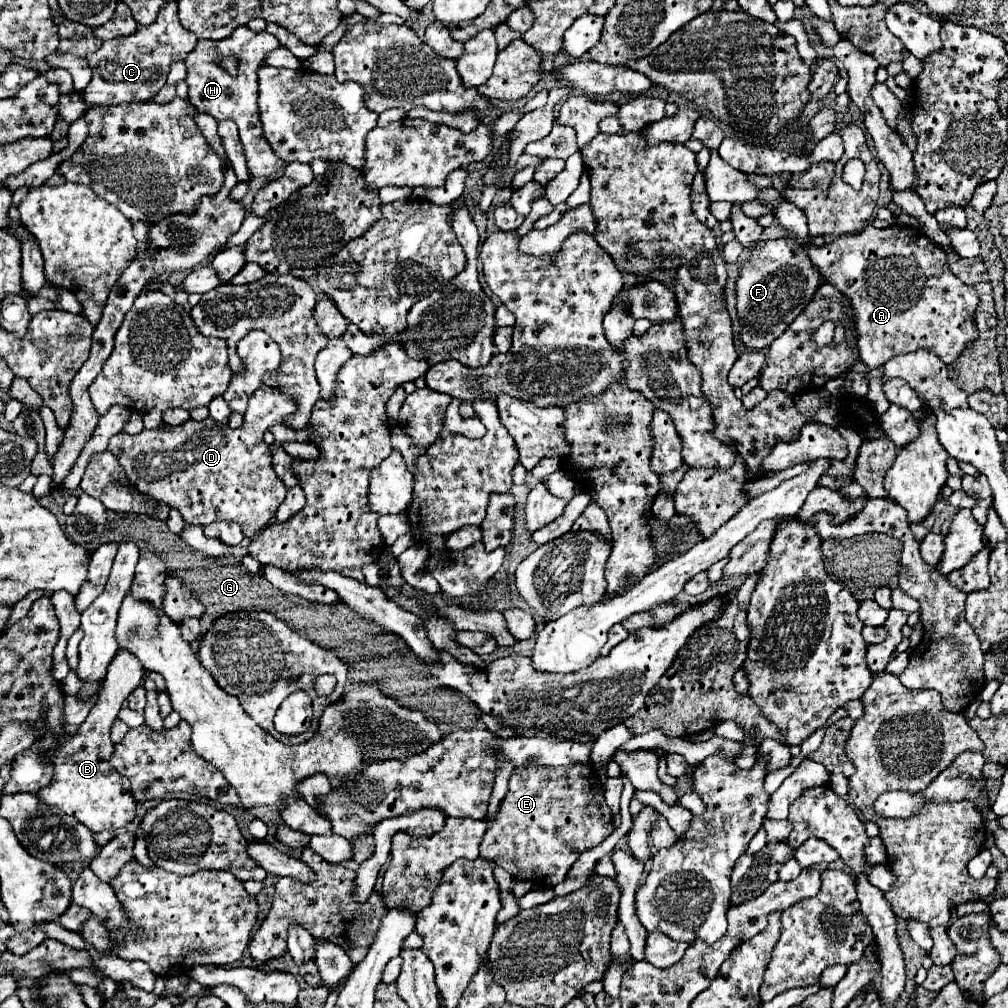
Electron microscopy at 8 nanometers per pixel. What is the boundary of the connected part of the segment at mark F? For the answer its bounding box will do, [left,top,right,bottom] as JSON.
[737,238,823,350]

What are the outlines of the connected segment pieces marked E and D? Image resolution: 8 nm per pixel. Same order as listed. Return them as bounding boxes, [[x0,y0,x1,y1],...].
[[481,764,613,892],[109,384,297,538]]

